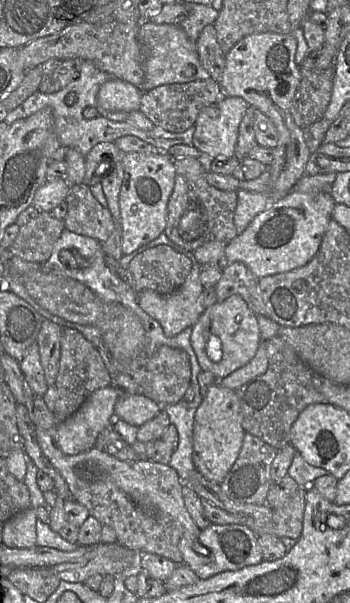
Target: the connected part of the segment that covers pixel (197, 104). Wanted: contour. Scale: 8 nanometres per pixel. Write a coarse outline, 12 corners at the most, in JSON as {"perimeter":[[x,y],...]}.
{"perimeter":[[209,78],[162,84],[142,94],[140,111],[180,133],[226,98]]}

